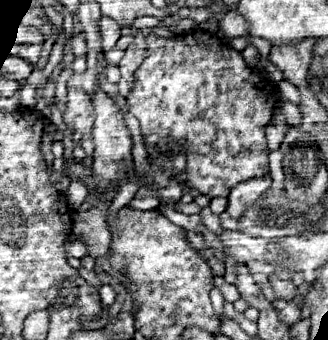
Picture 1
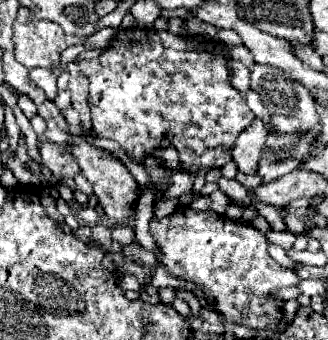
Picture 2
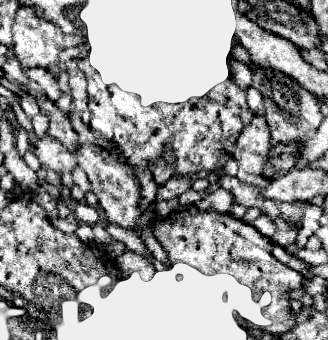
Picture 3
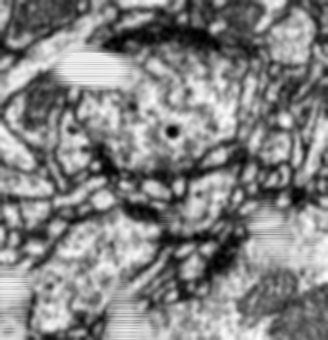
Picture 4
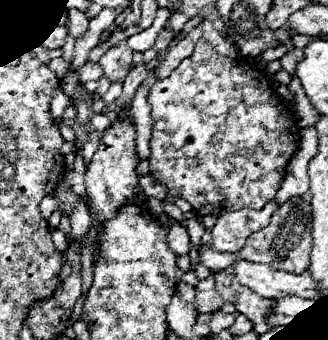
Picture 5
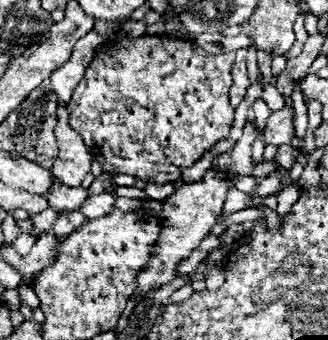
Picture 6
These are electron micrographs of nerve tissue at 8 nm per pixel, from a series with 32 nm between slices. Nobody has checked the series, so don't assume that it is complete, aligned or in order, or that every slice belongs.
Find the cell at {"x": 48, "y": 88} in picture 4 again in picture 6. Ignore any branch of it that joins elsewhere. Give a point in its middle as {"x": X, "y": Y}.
{"x": 27, "y": 132}

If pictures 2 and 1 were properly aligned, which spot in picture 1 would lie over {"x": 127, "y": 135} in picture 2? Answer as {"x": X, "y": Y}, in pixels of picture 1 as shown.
{"x": 151, "y": 121}

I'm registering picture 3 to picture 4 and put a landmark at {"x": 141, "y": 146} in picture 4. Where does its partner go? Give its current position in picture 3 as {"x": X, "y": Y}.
{"x": 186, "y": 146}

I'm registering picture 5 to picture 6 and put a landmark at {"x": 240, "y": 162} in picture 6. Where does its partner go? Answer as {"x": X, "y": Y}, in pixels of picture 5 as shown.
{"x": 118, "y": 108}

